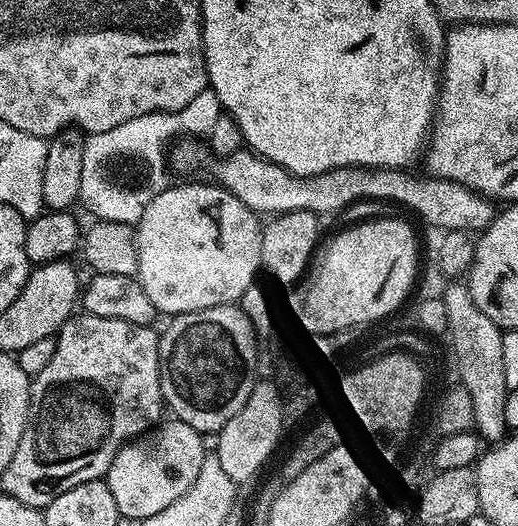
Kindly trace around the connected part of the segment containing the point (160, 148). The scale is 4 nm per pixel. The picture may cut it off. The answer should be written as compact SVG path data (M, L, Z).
M209 87L201 91L201 95L196 95L185 107L181 107L172 113L150 113L149 115L137 115L137 119L129 119L126 123L121 123L110 131L97 131L88 133L83 138L83 154L81 155L81 191L79 192L78 204L84 205L95 221L112 221L113 223L125 223L134 226L141 219L149 200L149 193L143 189L130 189L127 185L115 181L111 174L111 165L118 161L144 161L147 165L164 164L165 154L169 146L176 139L203 139L206 138L207 130L217 123L221 116L221 106L217 95Z

